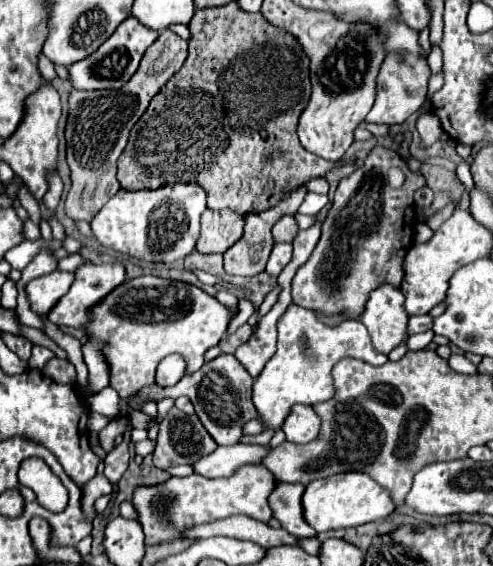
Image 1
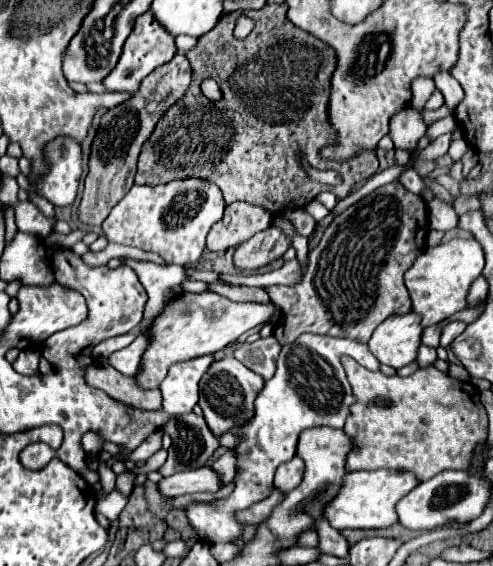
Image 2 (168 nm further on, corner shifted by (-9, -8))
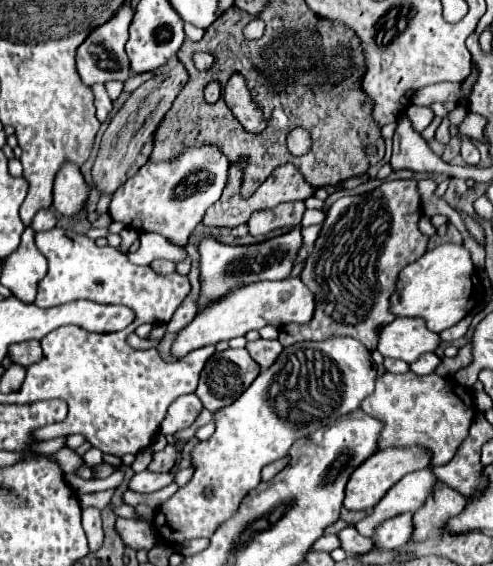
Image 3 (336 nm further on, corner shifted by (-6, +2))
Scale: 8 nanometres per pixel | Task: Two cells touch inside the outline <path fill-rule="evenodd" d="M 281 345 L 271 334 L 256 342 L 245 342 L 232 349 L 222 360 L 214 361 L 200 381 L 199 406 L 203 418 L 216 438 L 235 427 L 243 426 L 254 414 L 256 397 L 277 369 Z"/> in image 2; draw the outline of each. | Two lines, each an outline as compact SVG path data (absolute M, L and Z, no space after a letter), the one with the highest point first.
M271 334L256 342L245 342L232 349L233 355L248 369L257 373L265 380L270 380L277 369L277 360L281 352L281 345Z
M227 354L222 360L214 361L200 381L199 406L203 418L216 438L235 427L243 426L254 414L256 397L264 387L265 379L233 355Z

